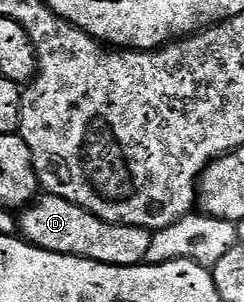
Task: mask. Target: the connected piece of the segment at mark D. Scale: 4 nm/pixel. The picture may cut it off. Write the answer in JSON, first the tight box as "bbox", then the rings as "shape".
{"bbox":[18,193,153,266],"shape":[[[45,193],[31,204],[23,207],[18,214],[18,230],[24,241],[55,254],[69,254],[86,260],[115,266],[138,266],[150,252],[153,231],[110,224],[58,196]]]}

